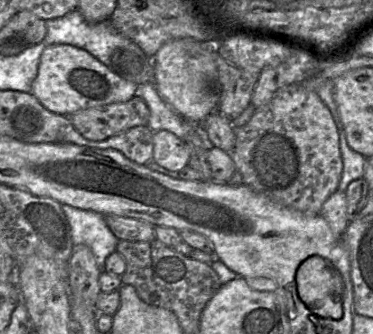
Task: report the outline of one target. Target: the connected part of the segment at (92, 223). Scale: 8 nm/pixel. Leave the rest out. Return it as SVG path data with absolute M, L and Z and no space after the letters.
M62 204L62 210L69 222L74 245L88 246L100 269L105 261L116 250L119 239L107 226L105 217L99 213L82 210Z

